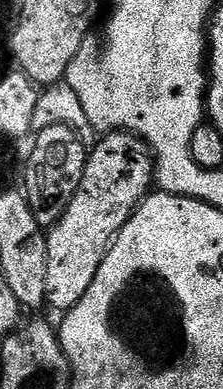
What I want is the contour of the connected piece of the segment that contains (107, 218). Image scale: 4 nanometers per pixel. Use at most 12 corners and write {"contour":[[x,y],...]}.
{"contour":[[100,143],[47,232],[67,313],[154,187],[148,144]]}

